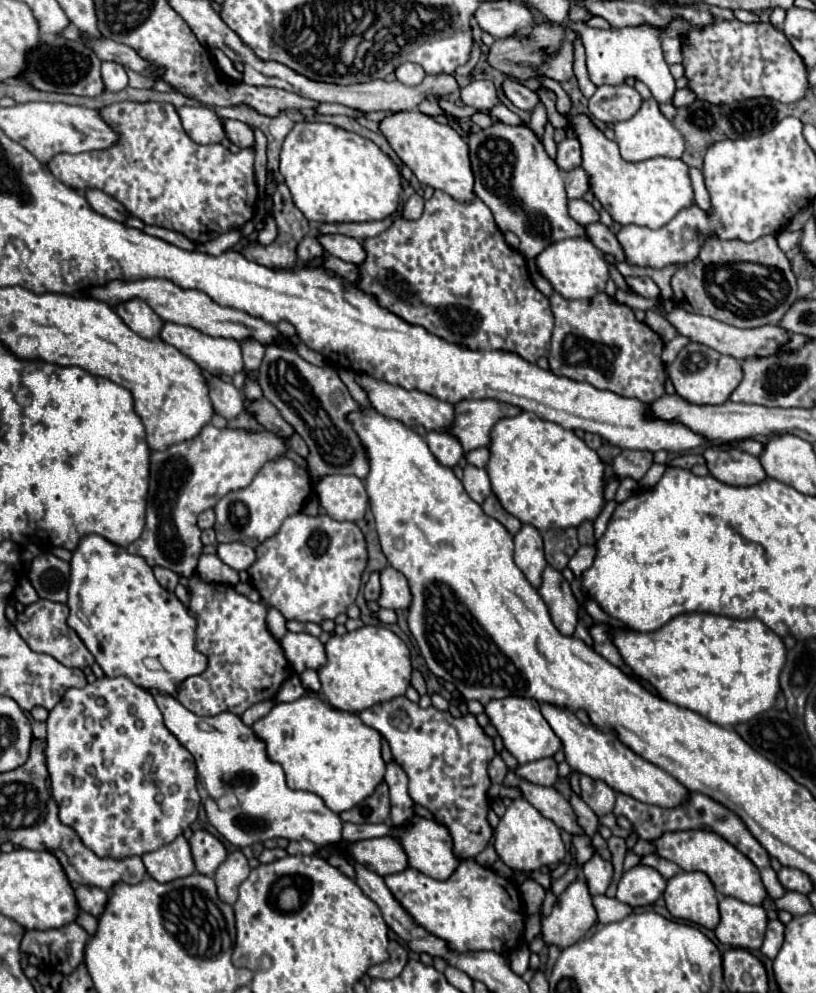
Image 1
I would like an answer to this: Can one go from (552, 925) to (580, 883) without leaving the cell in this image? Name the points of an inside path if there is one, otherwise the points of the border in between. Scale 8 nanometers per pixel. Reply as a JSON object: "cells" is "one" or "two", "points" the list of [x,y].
{"cells":"one","points":[[554,921]]}

